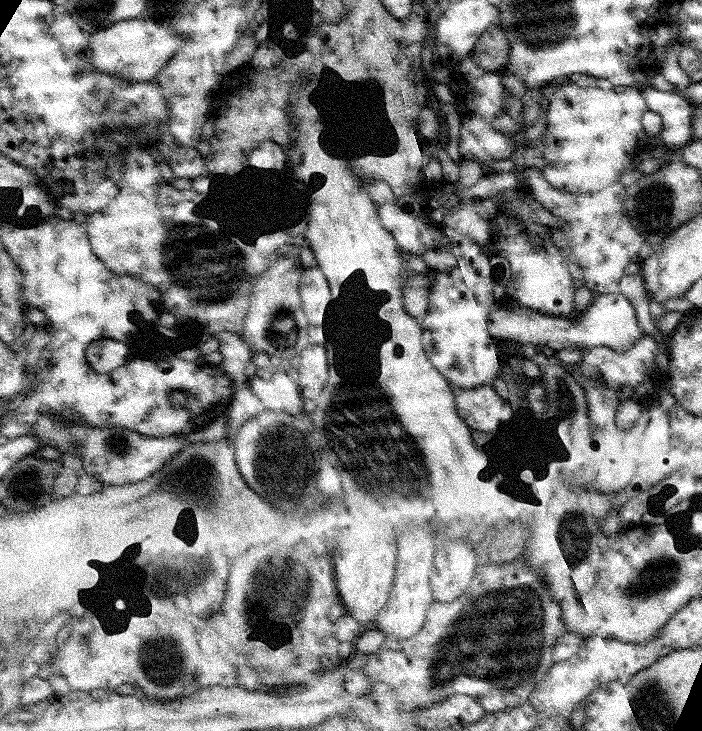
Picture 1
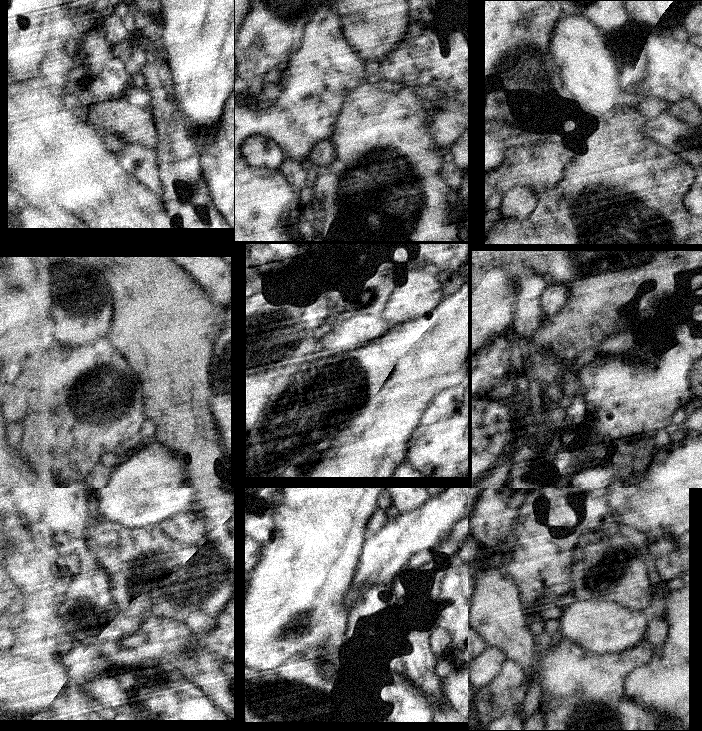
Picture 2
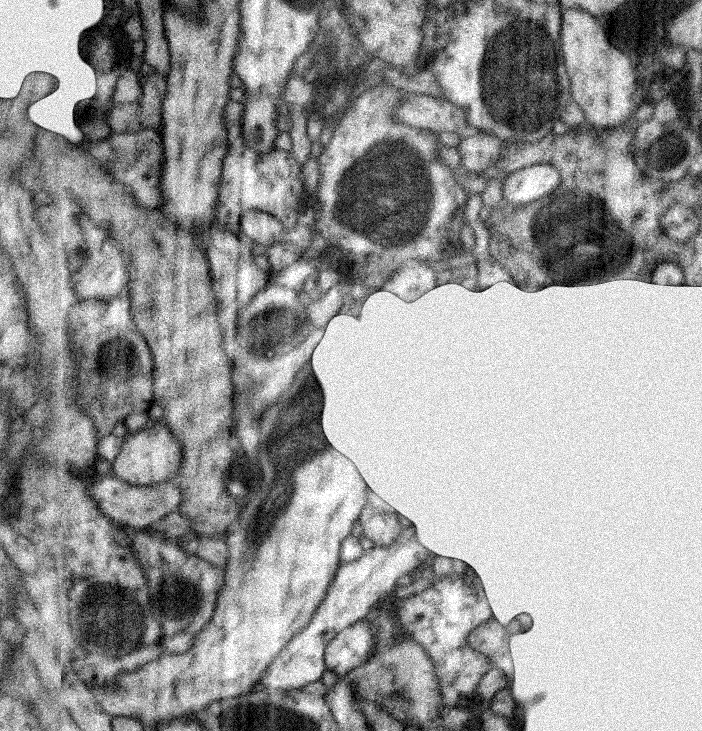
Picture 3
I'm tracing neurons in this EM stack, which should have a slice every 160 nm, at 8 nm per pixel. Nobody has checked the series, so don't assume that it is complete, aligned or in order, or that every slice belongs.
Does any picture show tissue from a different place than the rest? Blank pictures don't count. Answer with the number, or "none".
none

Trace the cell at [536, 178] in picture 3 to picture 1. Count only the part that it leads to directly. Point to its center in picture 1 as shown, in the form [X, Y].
[269, 159]

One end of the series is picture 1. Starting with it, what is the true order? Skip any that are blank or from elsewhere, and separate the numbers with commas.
1, 2, 3

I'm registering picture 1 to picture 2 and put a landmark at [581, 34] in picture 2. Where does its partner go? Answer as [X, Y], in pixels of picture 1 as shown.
[136, 29]

